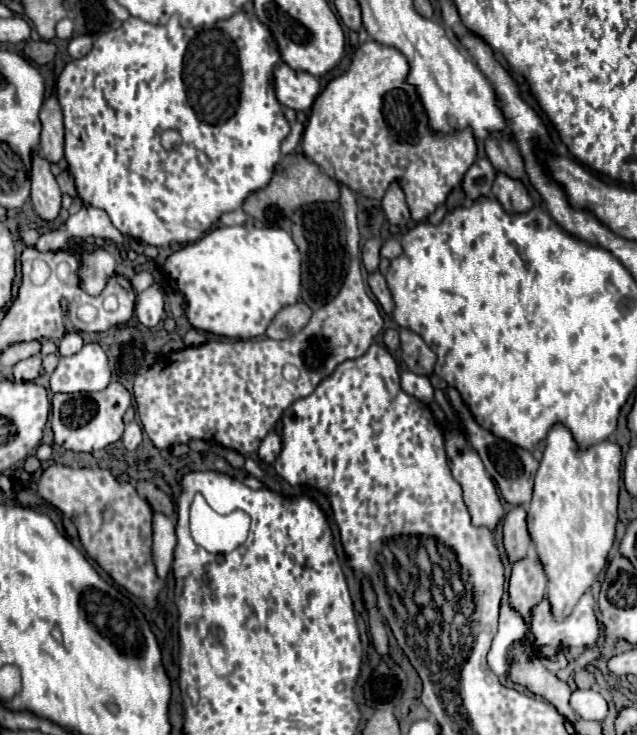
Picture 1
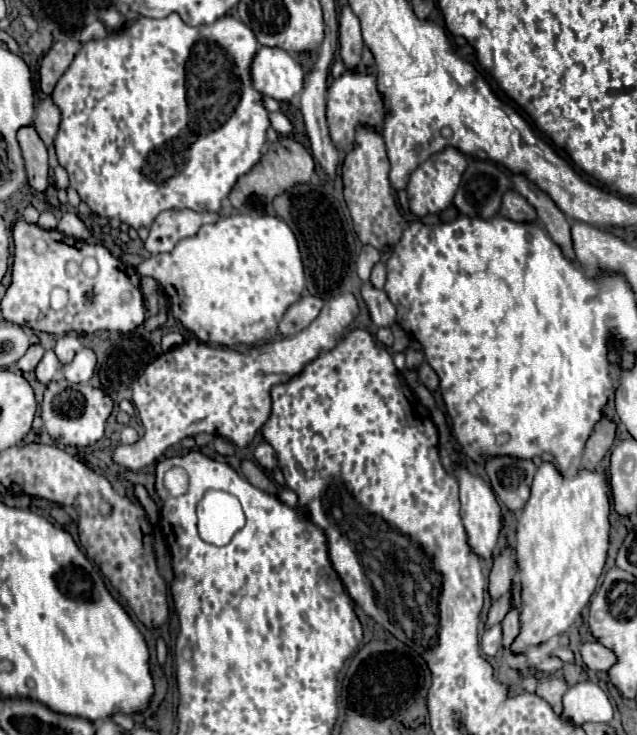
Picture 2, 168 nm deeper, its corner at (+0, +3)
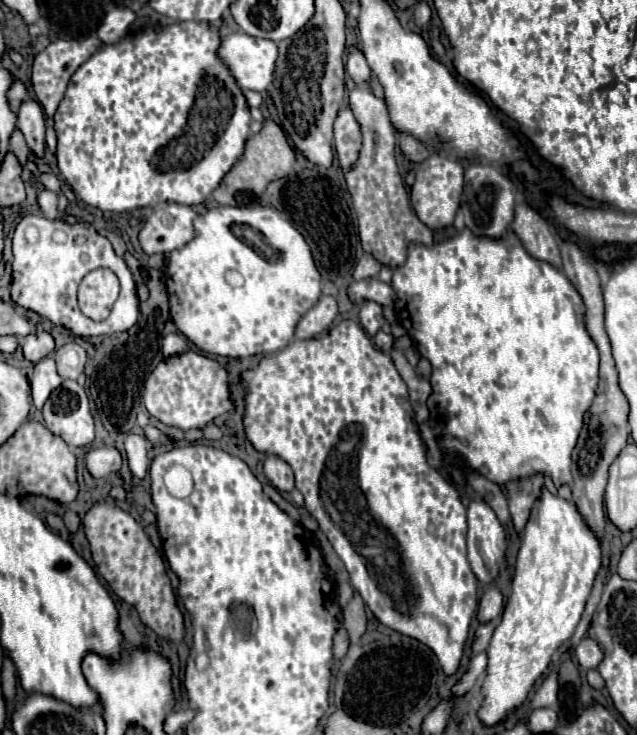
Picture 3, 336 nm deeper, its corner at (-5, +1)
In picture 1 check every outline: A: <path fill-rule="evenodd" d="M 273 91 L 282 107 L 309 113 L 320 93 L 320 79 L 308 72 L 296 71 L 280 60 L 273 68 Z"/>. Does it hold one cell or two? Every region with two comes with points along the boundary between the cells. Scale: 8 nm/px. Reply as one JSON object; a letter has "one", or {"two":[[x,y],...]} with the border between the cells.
{"A":"one"}

